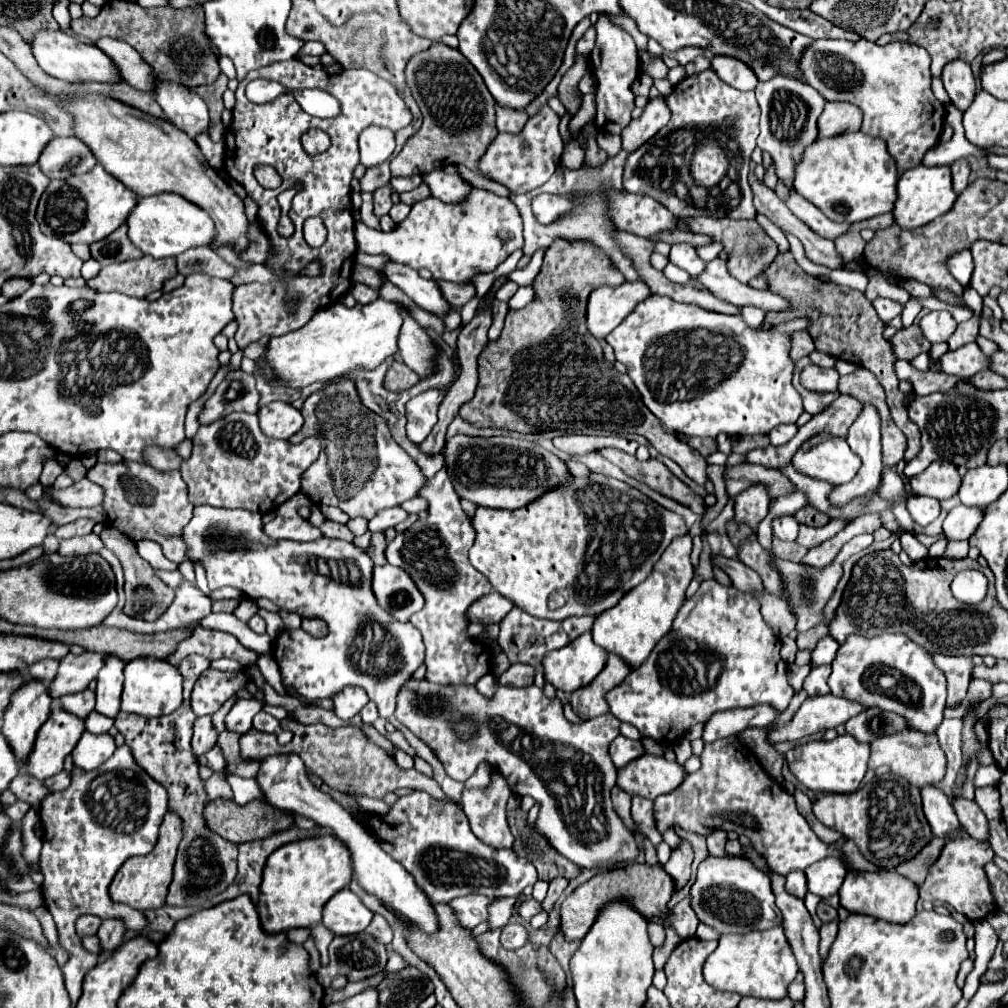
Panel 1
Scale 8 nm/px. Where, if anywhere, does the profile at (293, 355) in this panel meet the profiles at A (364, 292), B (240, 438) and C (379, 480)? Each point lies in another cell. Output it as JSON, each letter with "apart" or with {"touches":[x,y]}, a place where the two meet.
{"A":{"touches":[368,303]},"B":"apart","C":{"touches":[335,379]}}

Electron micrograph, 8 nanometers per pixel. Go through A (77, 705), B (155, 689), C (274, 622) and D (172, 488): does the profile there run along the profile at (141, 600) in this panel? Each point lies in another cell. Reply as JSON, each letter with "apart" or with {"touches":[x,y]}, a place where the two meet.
{"A":"apart","B":"apart","C":"apart","D":{"touches":[121,532]}}

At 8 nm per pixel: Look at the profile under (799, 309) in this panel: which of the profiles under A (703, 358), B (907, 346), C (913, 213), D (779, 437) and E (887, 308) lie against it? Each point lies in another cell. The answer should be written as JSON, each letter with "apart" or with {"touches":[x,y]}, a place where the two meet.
{"A":{"touches":[788,321]},"B":{"touches":[892,350]},"C":"apart","D":"apart","E":{"touches":[876,312]}}

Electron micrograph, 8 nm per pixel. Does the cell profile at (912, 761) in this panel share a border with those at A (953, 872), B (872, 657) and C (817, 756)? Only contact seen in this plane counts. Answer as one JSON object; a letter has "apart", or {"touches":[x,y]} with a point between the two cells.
{"A":"apart","B":{"touches":[920,731]},"C":{"touches":[869,755]}}

